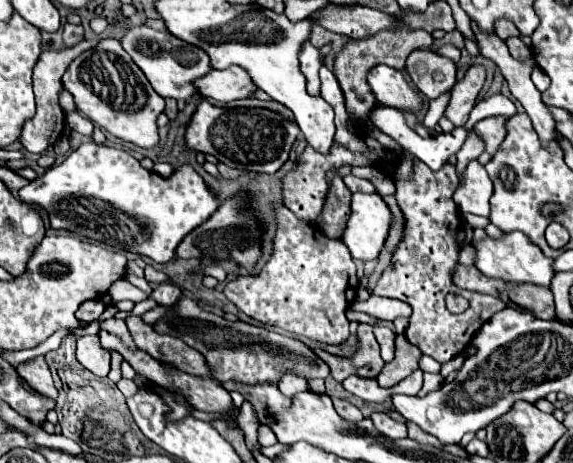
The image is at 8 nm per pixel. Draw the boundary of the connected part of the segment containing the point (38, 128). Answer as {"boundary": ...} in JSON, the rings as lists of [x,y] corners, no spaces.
{"boundary":[[[82,40],[80,46],[64,48],[62,52],[42,52],[42,54],[38,56],[36,66],[34,66],[34,80],[36,80],[36,84],[34,84],[36,116],[34,116],[30,122],[26,122],[26,126],[22,128],[22,136],[20,136],[20,140],[22,140],[22,144],[24,144],[24,148],[26,148],[28,152],[42,154],[42,152],[44,152],[48,146],[52,146],[52,144],[58,140],[58,136],[62,134],[62,130],[64,130],[64,120],[66,120],[66,116],[64,116],[64,112],[62,112],[62,108],[60,108],[60,104],[58,104],[58,92],[60,92],[60,88],[62,88],[62,74],[66,72],[66,68],[70,66],[70,62],[72,62],[74,58],[78,58],[84,50],[88,50],[88,48],[96,46],[96,44],[98,44],[98,40]]]}

